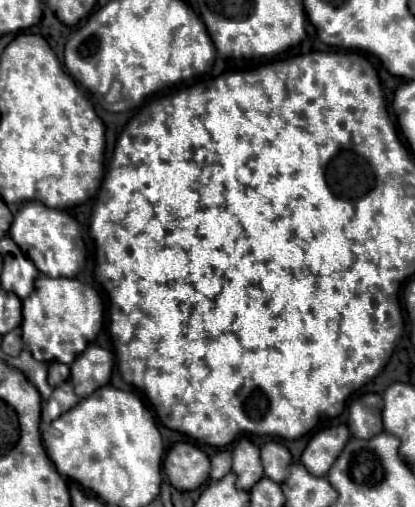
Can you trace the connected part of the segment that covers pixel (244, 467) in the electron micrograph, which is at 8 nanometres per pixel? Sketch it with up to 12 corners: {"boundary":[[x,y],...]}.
{"boundary":[[240,440],[232,452],[236,486],[250,490],[262,476],[260,450]]}

